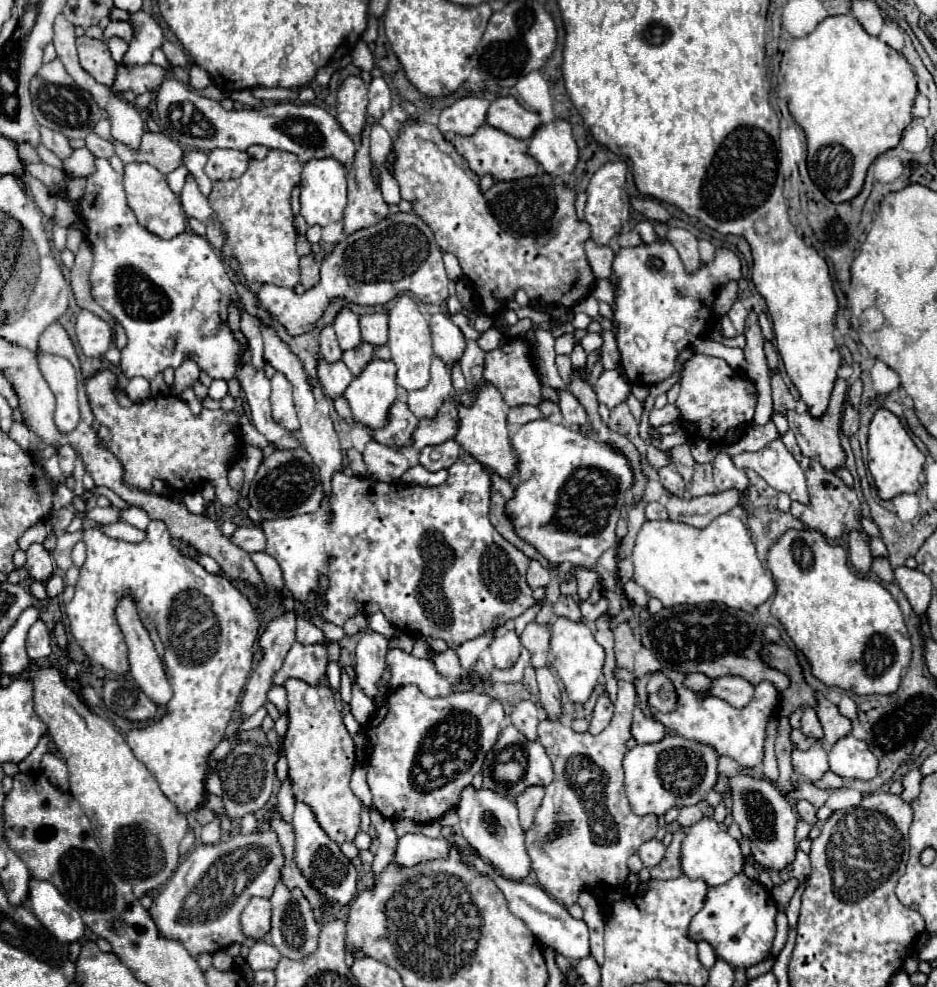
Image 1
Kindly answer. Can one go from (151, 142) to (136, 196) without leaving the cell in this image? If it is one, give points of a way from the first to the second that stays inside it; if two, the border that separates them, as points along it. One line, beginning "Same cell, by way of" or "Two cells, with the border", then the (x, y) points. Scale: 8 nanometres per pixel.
Two cells, with the border (143, 163), (149, 163), (149, 165), (153, 165), (153, 167), (156, 167), (163, 175), (166, 176)

